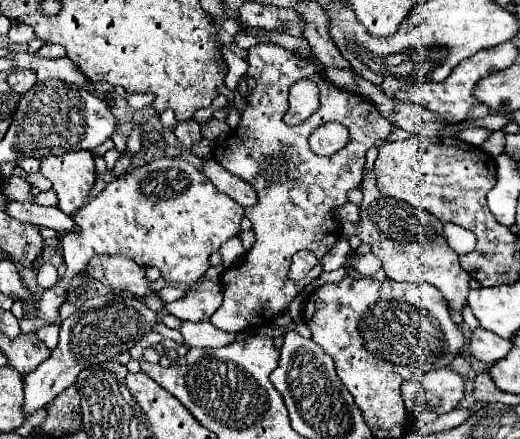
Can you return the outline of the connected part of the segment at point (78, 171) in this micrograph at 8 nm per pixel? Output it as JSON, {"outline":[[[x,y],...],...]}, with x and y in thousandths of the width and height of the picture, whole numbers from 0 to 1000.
{"outline":[[[138,344],[112,358],[85,358],[77,362],[73,394],[100,412],[100,431],[115,453],[112,476],[131,490],[162,467],[169,435],[185,412],[181,358],[173,344]]]}

